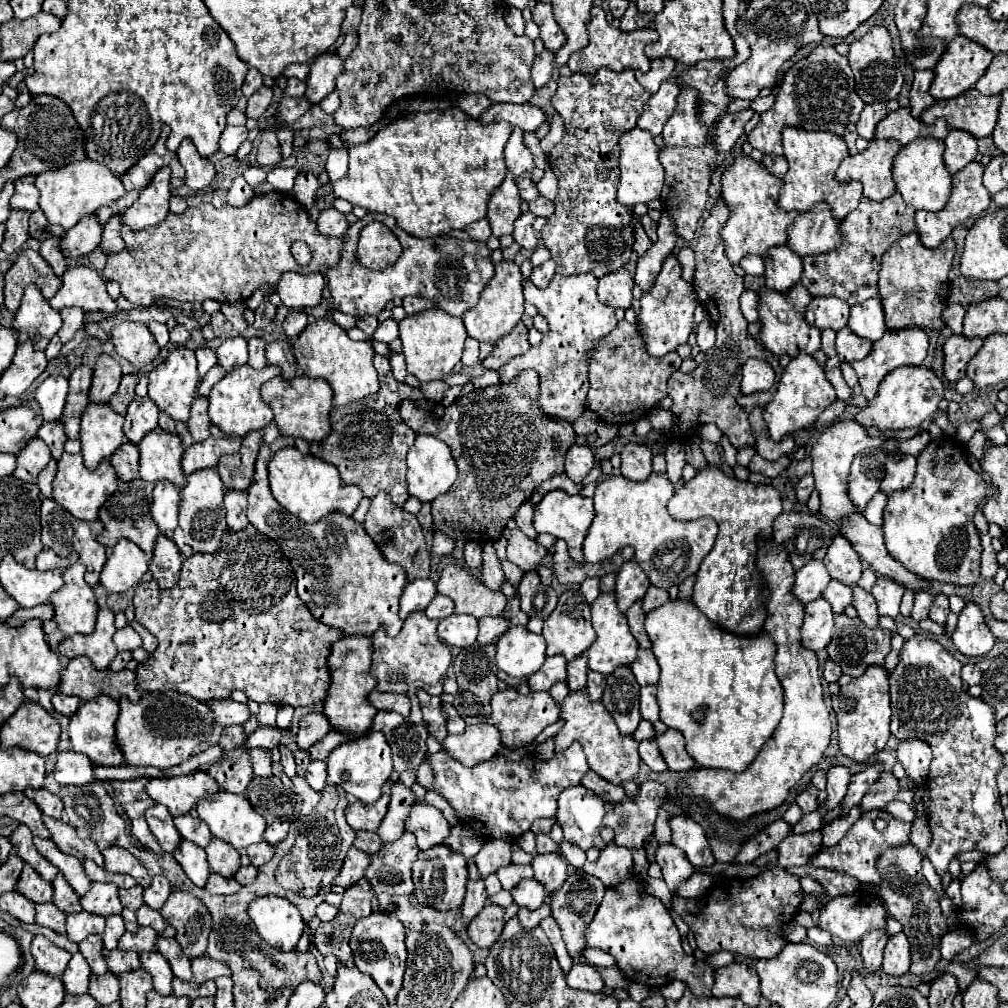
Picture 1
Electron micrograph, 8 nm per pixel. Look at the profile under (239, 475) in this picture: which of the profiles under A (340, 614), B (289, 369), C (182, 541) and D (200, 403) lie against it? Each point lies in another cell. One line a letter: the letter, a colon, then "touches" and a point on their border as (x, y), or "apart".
A: touches (254, 465)
B: apart
C: touches (220, 478)
D: apart

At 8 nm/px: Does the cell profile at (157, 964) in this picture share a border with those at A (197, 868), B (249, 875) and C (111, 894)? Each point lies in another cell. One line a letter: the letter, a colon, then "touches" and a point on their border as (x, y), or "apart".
A: apart
B: apart
C: apart

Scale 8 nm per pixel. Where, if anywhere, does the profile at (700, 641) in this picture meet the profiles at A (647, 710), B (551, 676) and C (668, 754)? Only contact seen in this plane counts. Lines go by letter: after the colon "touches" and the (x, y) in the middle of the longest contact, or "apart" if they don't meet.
A: touches (657, 702)
B: apart
C: touches (685, 745)

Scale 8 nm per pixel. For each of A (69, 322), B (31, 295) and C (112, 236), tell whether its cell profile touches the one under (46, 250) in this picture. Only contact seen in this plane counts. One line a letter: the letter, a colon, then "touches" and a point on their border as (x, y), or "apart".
A: apart
B: apart
C: apart

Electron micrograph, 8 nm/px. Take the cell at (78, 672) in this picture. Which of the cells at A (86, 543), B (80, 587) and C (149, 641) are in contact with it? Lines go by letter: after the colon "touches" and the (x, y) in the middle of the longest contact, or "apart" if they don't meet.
A: apart
B: apart
C: apart

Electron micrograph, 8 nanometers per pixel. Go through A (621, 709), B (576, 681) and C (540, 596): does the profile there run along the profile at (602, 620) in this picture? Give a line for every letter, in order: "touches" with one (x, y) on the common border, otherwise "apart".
A: touches (616, 667)
B: touches (587, 660)
C: apart

